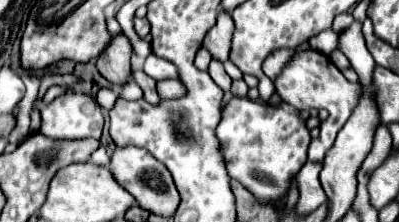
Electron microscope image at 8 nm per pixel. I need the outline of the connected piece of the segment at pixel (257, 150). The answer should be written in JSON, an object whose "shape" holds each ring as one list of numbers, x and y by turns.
{"shape":[[231,97,221,115,217,137,223,145,229,175,241,181,261,201,285,197,289,191,289,179,297,175,307,161,311,135,305,121,299,119,299,115,285,113,249,97]]}

